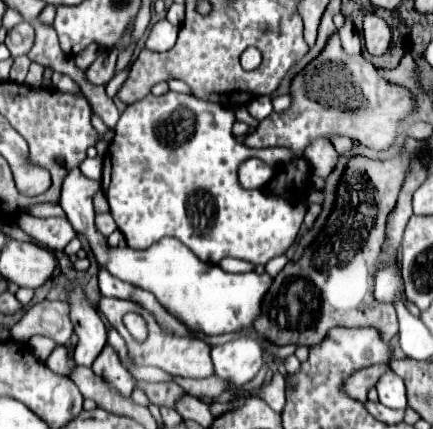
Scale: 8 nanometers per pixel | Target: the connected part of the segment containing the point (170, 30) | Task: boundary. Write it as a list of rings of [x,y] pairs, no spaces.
[[[164,19],[164,21],[158,21],[150,31],[146,47],[152,51],[158,51],[158,43],[176,43],[176,37],[178,37],[178,27]]]

